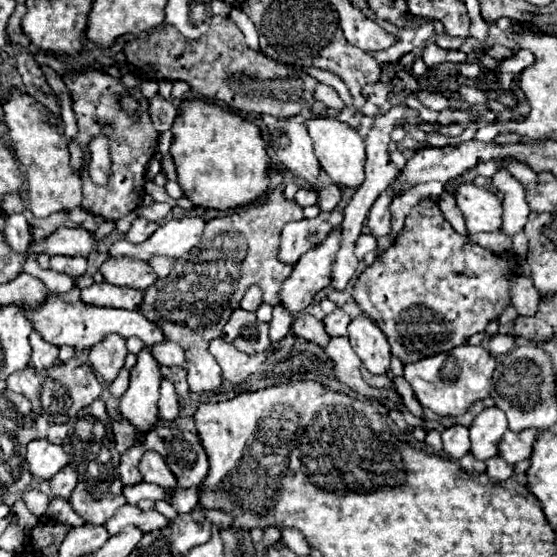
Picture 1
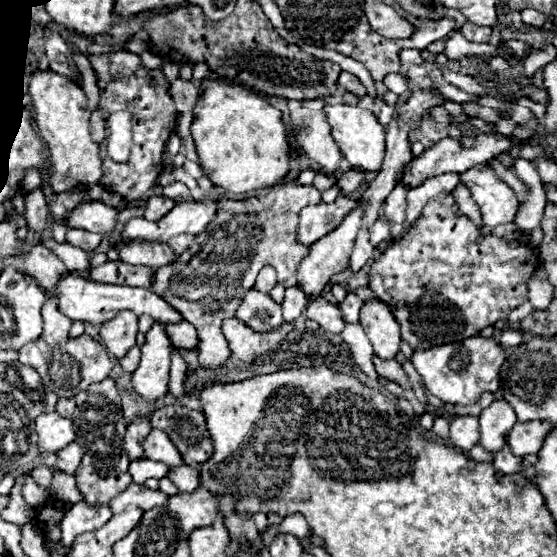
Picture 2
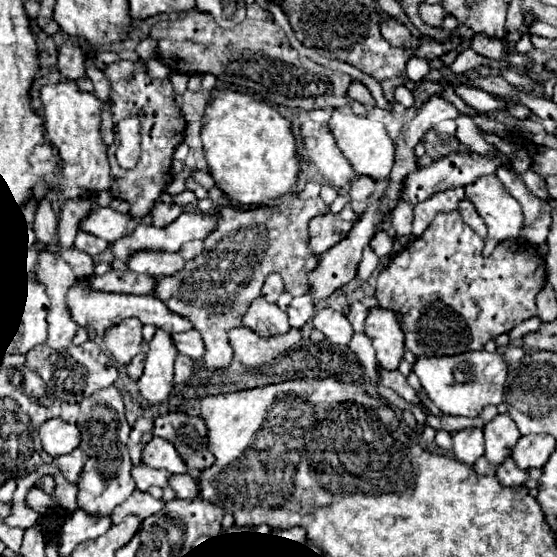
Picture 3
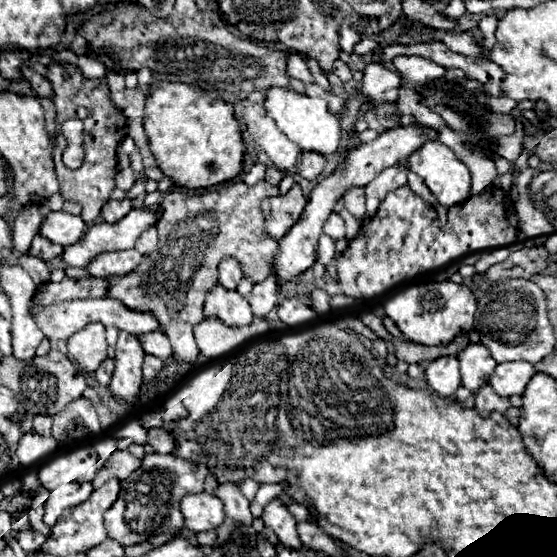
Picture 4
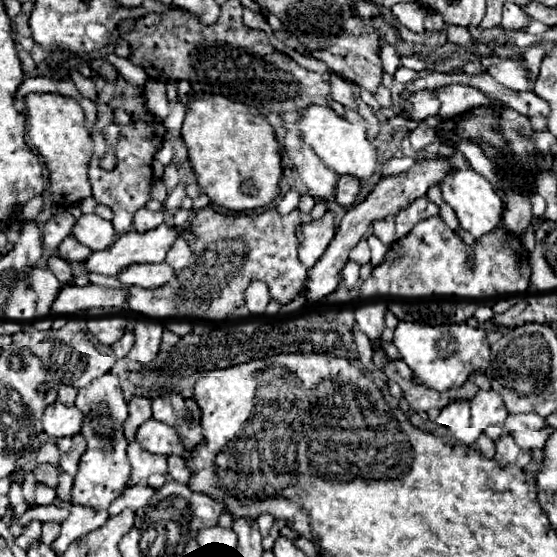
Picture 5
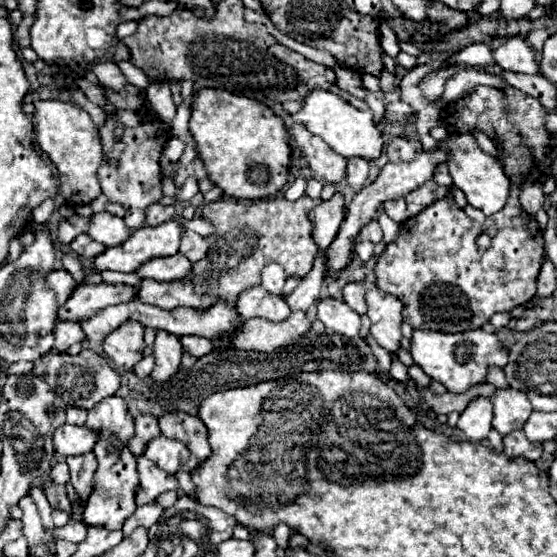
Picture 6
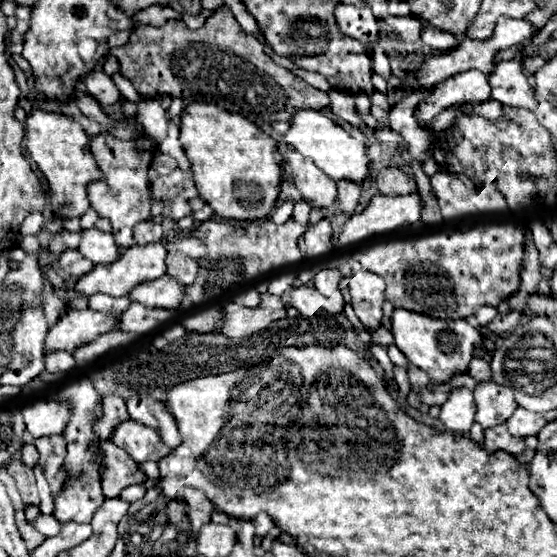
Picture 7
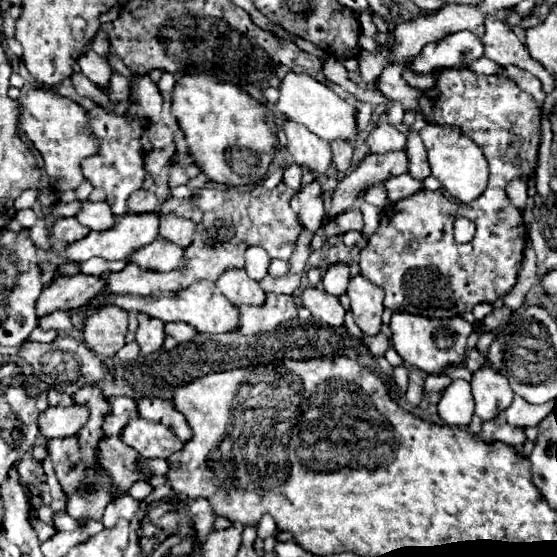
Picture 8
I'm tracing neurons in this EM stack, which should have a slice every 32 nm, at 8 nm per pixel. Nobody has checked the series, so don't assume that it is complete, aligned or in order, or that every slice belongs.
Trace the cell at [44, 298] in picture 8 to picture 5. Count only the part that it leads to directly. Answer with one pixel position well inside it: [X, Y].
[73, 298]

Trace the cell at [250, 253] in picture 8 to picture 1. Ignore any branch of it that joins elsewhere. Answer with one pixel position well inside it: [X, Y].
[253, 298]

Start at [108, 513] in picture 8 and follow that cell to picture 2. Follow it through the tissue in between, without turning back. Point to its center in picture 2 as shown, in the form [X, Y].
[137, 494]

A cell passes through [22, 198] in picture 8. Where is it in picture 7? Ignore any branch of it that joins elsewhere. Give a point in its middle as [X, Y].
[33, 224]

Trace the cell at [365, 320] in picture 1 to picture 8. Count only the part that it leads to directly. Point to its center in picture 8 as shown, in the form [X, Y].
[367, 302]

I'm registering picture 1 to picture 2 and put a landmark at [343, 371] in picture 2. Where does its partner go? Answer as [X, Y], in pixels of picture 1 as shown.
[332, 384]

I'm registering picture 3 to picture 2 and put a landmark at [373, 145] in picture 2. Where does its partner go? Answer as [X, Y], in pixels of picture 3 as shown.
[382, 157]

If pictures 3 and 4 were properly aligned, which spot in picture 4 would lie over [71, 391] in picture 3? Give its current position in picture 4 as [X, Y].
[42, 404]

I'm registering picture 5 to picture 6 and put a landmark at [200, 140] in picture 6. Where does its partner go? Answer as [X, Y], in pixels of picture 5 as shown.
[192, 145]

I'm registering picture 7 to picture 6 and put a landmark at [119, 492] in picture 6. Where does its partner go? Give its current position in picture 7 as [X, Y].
[89, 482]

